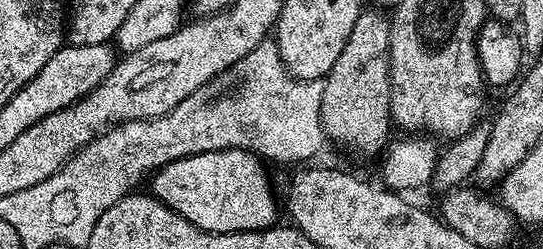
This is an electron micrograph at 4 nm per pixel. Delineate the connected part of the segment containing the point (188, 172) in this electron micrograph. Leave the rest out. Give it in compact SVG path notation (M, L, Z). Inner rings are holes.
M223 149L206 151L189 157L179 157L163 165L151 174L151 196L170 207L182 219L197 225L202 231L211 233L255 233L261 229L271 229L276 221L276 197L264 175L257 154L246 149Z

